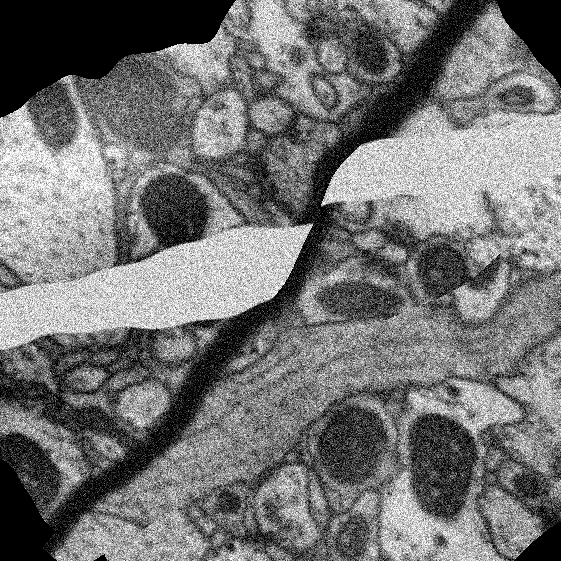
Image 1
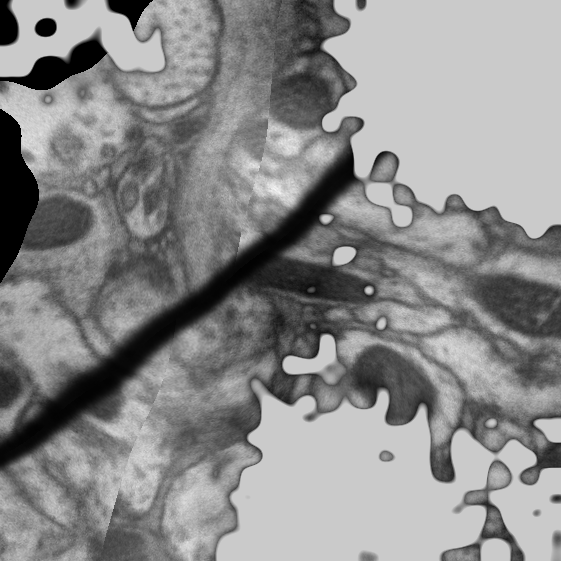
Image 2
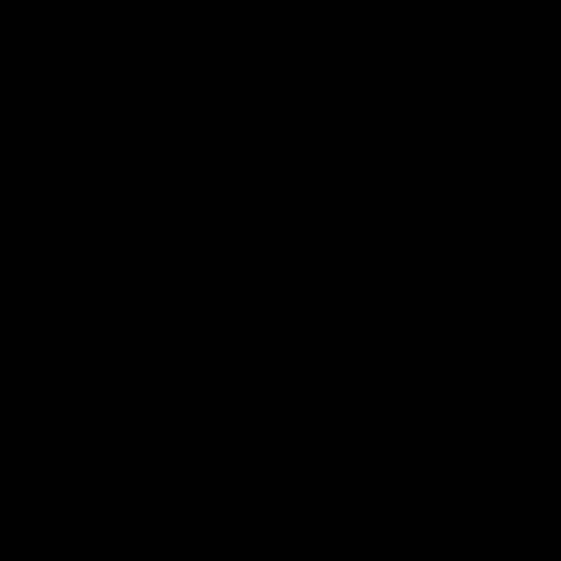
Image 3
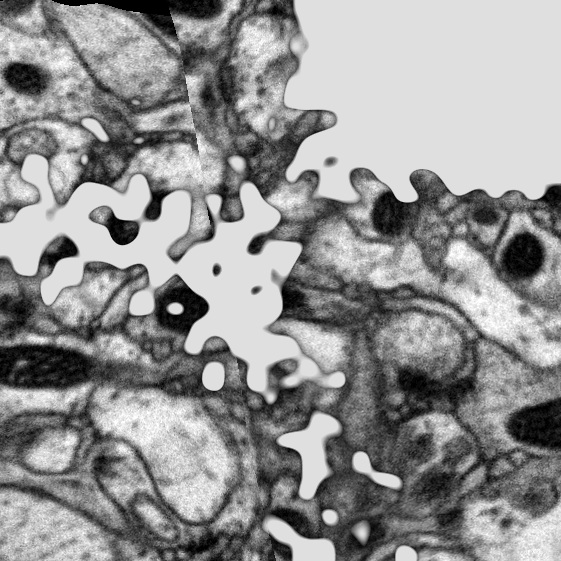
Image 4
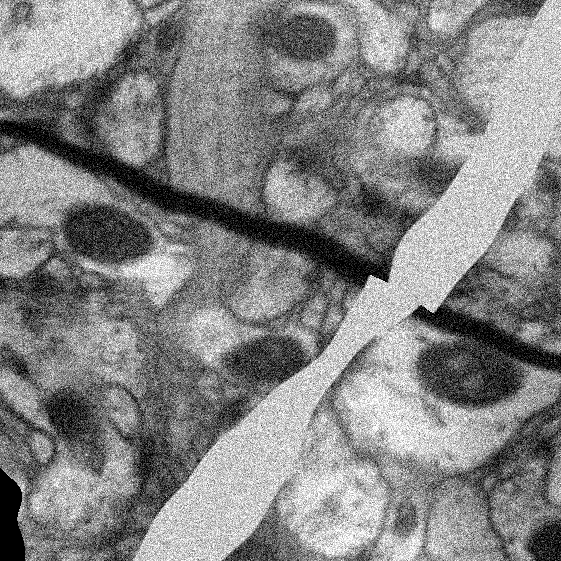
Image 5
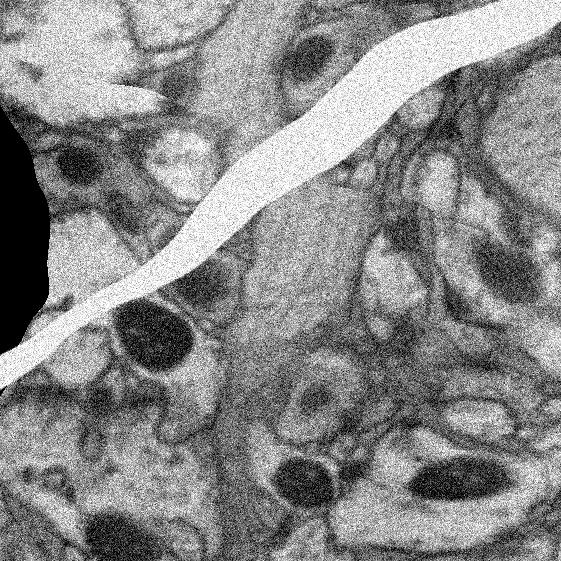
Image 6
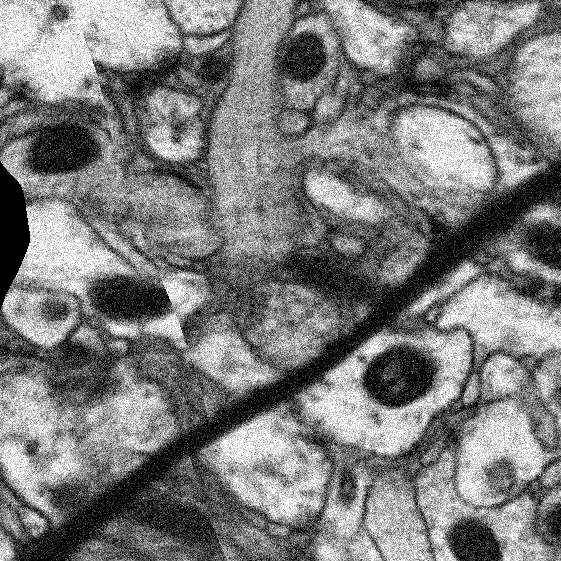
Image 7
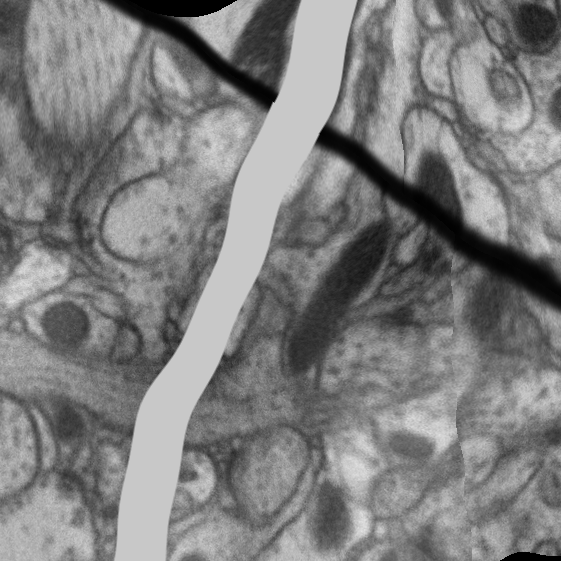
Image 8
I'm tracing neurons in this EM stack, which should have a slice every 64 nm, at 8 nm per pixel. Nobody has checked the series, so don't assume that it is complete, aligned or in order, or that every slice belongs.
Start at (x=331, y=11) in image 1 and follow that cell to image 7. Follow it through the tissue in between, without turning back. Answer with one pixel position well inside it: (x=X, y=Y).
(x=476, y=448)

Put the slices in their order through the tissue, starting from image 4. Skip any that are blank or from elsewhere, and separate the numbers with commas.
4, 2, 8, 7, 5, 6, 1

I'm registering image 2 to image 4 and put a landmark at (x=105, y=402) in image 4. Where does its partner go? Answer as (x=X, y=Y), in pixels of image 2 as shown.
(x=459, y=244)

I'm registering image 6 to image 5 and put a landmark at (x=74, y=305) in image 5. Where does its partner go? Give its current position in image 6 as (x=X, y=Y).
(x=133, y=426)

